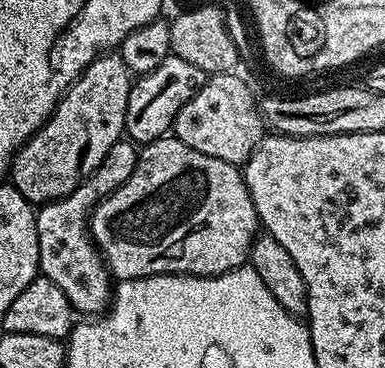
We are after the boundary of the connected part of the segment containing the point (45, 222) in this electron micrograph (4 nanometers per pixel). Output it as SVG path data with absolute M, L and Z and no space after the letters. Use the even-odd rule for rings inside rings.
M129 141L111 145L107 157L103 157L101 164L76 189L67 193L67 197L40 204L36 208L40 274L46 279L55 281L55 285L59 285L59 289L63 289L63 294L73 306L74 312L81 314L82 311L82 316L85 317L96 317L102 314L108 308L115 290L115 283L110 276L109 268L105 266L105 261L102 259L100 251L97 250L97 244L89 234L89 216L93 214L93 208L97 204L102 203L115 188L121 187L123 181L127 181L127 177L131 177L131 173L135 169L137 153L138 148Z

